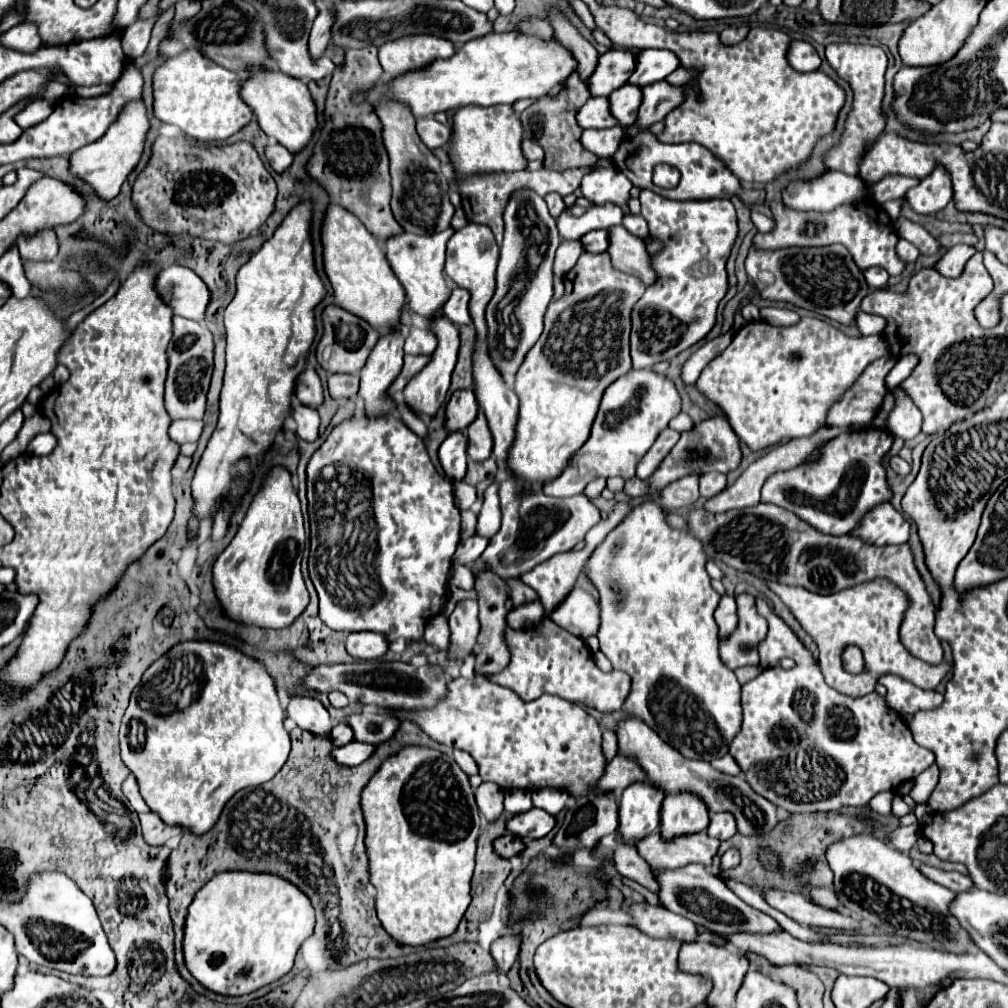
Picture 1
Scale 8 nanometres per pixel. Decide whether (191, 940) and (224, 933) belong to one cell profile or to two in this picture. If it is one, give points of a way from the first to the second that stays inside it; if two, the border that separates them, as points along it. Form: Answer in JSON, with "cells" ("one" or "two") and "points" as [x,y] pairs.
{"cells":"one","points":[[207,940]]}

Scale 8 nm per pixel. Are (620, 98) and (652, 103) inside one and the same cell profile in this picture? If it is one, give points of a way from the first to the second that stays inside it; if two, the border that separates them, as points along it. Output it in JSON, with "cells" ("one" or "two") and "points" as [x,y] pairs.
{"cells":"two","points":[[636,124],[638,110],[643,100],[642,88]]}

